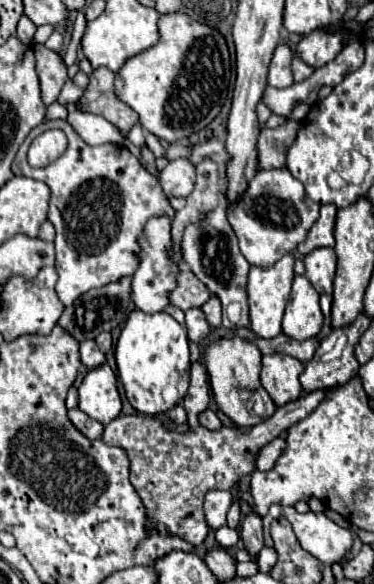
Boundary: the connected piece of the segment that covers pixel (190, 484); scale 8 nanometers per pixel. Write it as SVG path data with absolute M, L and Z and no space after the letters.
M199 358L191 364L191 382L183 398L189 418L189 428L191 428L189 434L169 432L151 416L133 414L133 416L119 416L113 422L109 422L105 426L103 440L111 446L121 446L127 450L131 462L131 484L141 496L155 528L159 532L177 534L183 540L191 542L193 546L199 546L209 530L203 514L205 494L211 490L229 490L241 476L249 474L255 468L257 452L267 442L277 438L279 432L289 430L295 422L307 418L307 414L311 414L311 410L315 410L315 406L323 402L325 394L327 390L315 390L311 394L303 394L305 398L301 396L299 400L277 408L277 412L271 418L253 426L249 432L229 428L229 436L227 436L227 428L207 430L197 422L197 414L203 412L209 404L207 368Z

